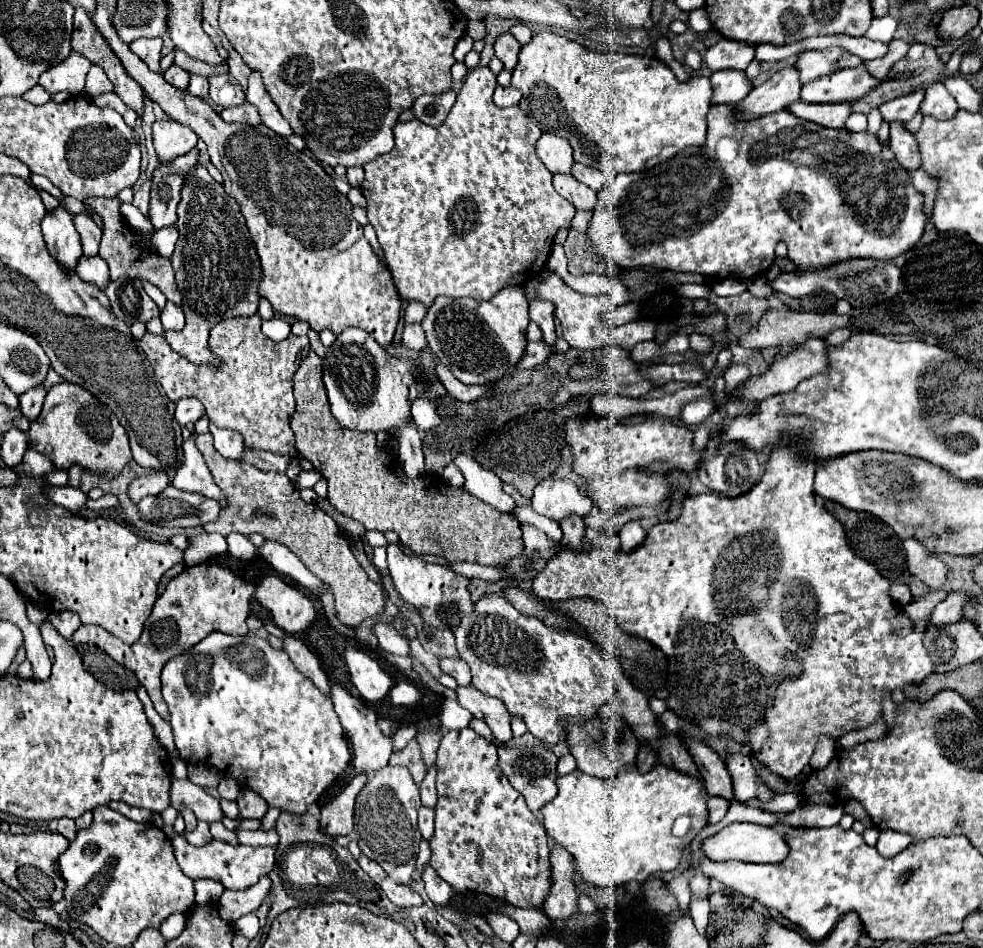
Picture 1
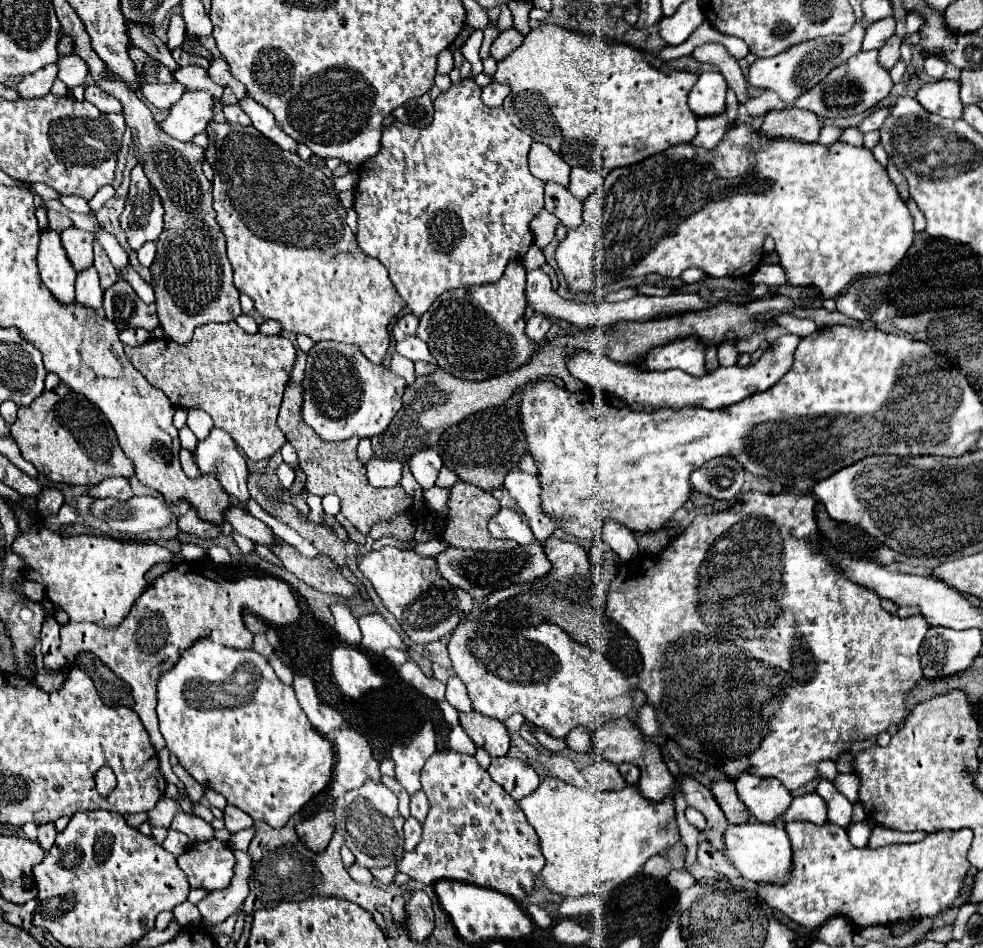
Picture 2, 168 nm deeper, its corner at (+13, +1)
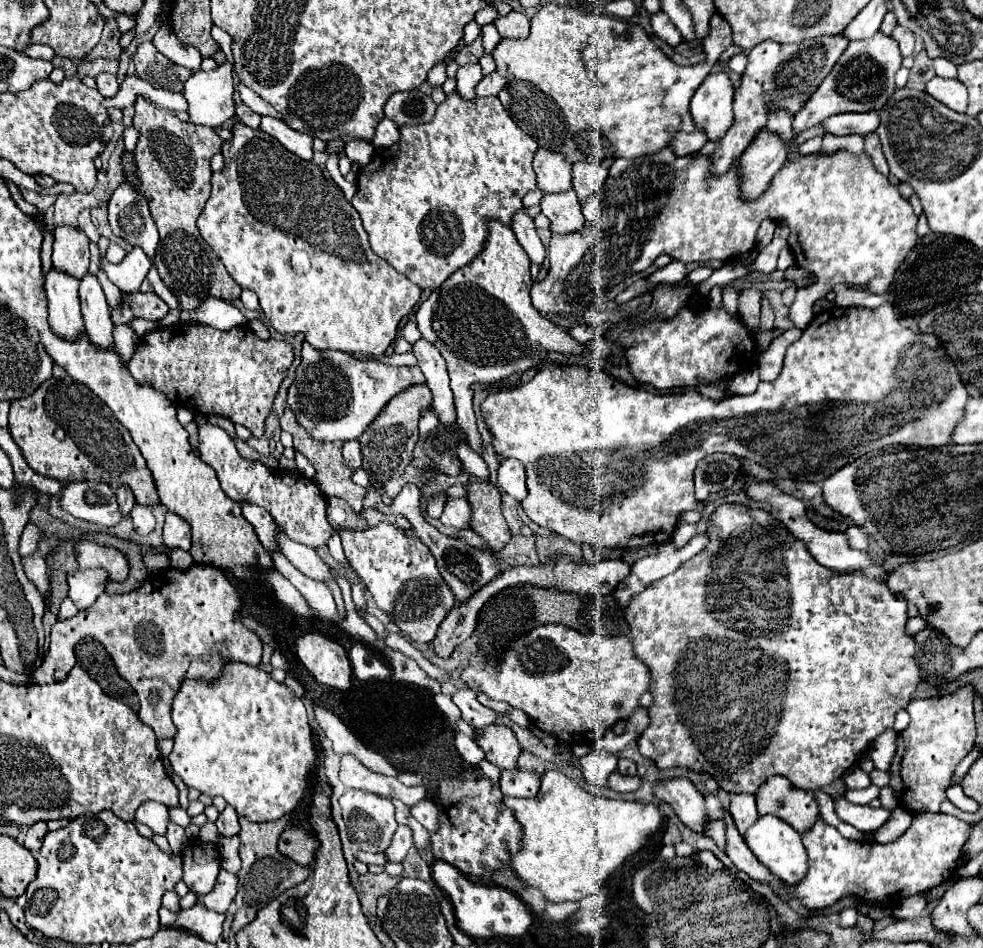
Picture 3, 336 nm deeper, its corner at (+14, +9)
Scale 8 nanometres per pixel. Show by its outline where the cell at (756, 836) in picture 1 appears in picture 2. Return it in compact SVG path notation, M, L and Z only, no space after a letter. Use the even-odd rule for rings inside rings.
M746 822L738 826L730 824L724 832L722 854L742 874L742 878L752 882L758 882L758 880L784 882L790 872L792 850L790 850L790 840L782 824L760 824L760 822Z

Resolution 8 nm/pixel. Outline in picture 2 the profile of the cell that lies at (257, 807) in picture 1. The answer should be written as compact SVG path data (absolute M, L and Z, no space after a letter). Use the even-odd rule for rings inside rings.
M226 806L224 808L224 824L230 832L238 832L238 830L244 830L244 828L250 828L254 824L254 820L250 816L246 816L246 812L242 812L240 808L236 806Z

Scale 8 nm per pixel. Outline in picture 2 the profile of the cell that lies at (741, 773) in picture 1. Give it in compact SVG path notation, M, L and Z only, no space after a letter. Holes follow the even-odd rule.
M742 772L734 778L736 794L758 822L770 824L786 812L790 806L790 792L776 778L758 778L750 772Z

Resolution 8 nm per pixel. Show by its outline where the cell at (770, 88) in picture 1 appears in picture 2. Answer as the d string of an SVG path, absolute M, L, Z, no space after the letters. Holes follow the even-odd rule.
M728 112L702 116L698 118L698 134L692 138L690 144L702 148L716 148L716 144L726 136L728 128L730 128Z

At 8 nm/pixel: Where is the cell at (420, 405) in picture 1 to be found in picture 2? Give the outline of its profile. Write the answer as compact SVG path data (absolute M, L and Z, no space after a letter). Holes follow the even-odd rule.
M394 354L394 356L392 356L390 370L392 370L396 376L404 378L408 386L412 386L412 384L416 382L416 376L414 376L414 362L412 362L412 360L406 360L404 356Z

